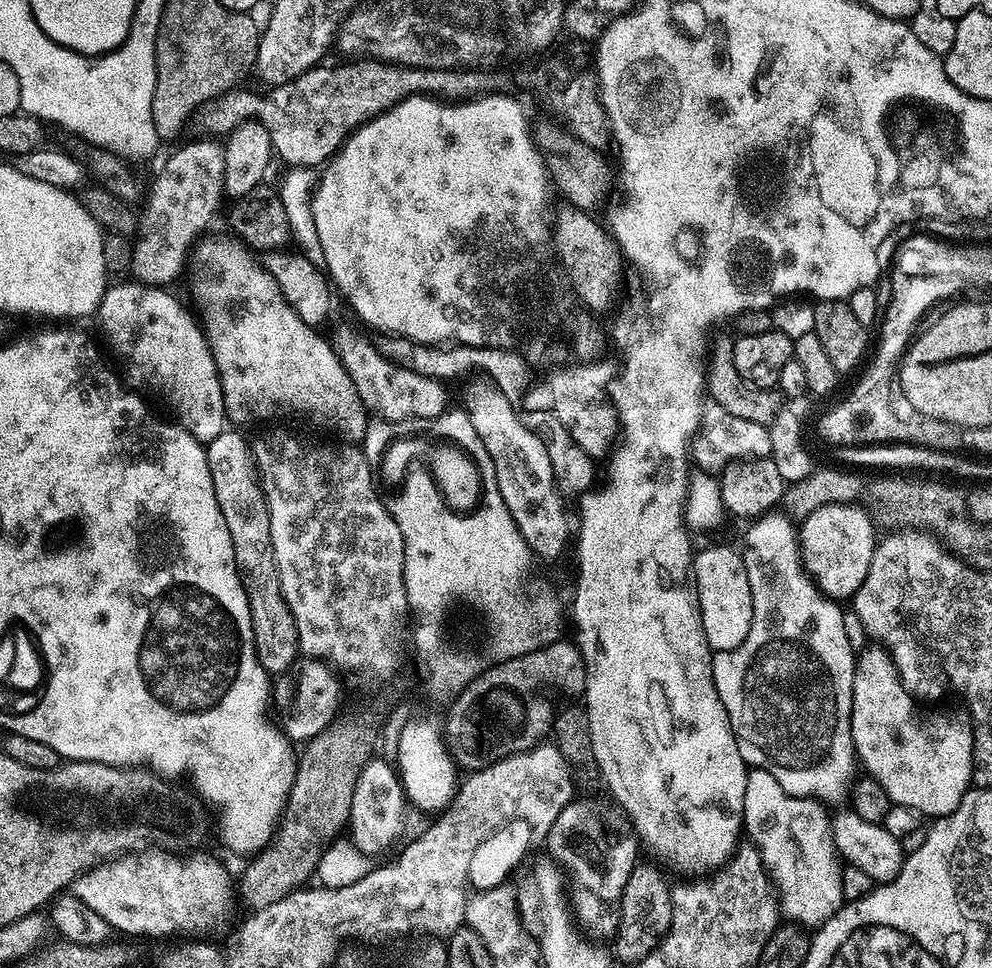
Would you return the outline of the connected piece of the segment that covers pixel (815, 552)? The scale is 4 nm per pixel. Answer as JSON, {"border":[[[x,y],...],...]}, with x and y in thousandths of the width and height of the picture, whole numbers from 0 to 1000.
{"border":[[[863,521],[825,523],[825,527],[809,534],[804,553],[811,590],[823,600],[824,607],[831,615],[847,622],[862,616],[865,605],[869,605],[877,589],[879,573],[885,561],[883,545],[867,523]]]}

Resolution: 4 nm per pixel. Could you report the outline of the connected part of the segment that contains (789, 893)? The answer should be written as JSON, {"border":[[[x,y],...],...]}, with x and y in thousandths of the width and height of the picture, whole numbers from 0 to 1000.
{"border":[[[790,822],[787,827],[786,840],[774,860],[774,868],[765,869],[764,875],[785,921],[789,945],[811,960],[822,961],[853,933],[849,919],[849,889],[843,883],[843,875],[839,869],[837,839],[835,835],[828,838],[823,831],[816,831],[814,822]]]}

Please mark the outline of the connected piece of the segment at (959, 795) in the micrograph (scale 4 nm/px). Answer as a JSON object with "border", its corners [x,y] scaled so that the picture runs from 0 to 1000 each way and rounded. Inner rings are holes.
{"border":[[[891,671],[867,674],[861,696],[859,718],[859,765],[870,796],[889,808],[889,816],[897,820],[900,832],[917,835],[933,845],[957,843],[978,817],[980,810],[980,774],[982,757],[975,743],[940,736],[930,740],[923,730],[924,724],[910,711],[903,690]]]}

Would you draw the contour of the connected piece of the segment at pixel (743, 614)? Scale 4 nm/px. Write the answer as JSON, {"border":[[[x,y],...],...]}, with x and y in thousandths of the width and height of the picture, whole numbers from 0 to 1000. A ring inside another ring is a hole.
{"border":[[[726,562],[710,566],[707,570],[705,567],[700,574],[700,594],[706,619],[708,651],[719,675],[735,674],[748,667],[752,655],[756,655],[760,634],[760,618],[756,614],[756,597],[752,597],[749,573],[743,567],[741,570]]]}

